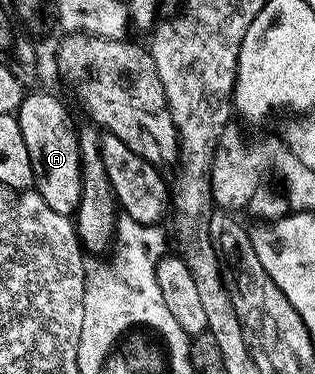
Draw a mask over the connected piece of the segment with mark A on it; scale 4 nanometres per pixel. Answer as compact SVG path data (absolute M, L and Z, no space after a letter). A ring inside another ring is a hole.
M38 91L35 95L27 94L18 106L16 118L20 125L20 133L24 133L24 143L28 145L28 157L32 161L34 187L44 197L44 202L56 213L73 216L78 210L78 202L82 196L82 162L80 161L80 145L78 144L79 128L74 127L74 119L70 111L54 95L45 95Z

